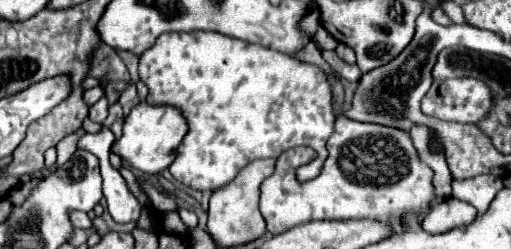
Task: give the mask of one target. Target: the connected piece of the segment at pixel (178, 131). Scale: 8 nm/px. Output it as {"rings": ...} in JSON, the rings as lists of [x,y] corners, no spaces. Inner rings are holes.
{"rings":[[[146,101],[138,103],[124,121],[124,135],[120,141],[114,143],[112,151],[126,159],[134,169],[156,175],[170,167],[172,159],[176,159],[176,149],[180,147],[184,135],[188,133],[188,123],[184,119],[184,113],[174,105],[150,105]],[[168,119],[170,119],[170,131],[168,131]]]}

